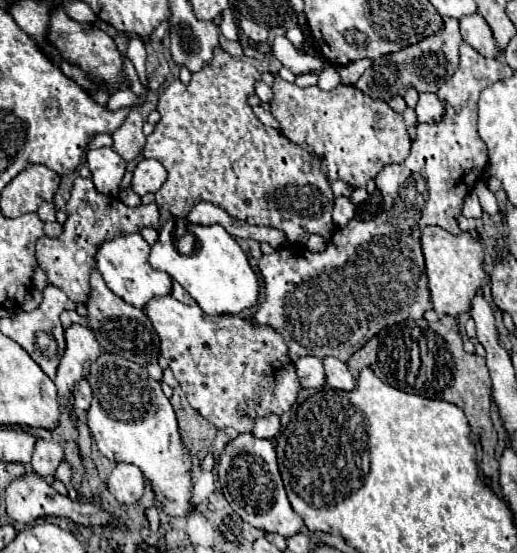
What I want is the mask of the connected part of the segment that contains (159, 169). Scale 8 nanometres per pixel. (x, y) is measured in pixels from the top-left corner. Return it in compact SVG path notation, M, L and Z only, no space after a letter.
M141 159L133 169L131 189L143 197L147 193L155 193L165 183L165 179L167 179L167 171L159 161Z

